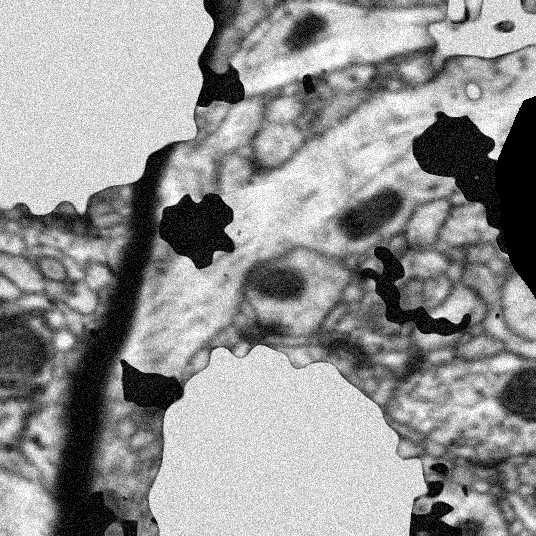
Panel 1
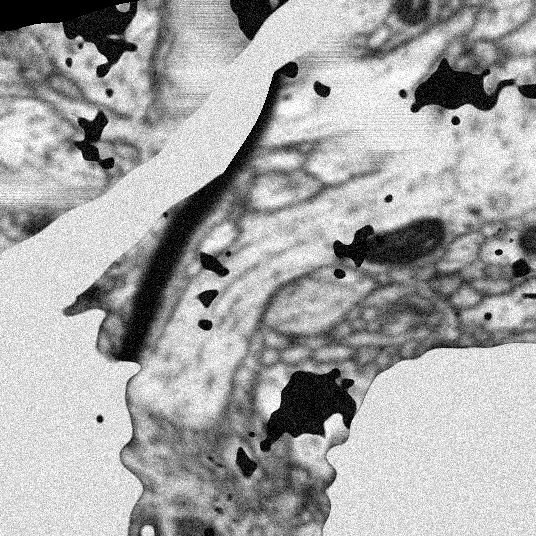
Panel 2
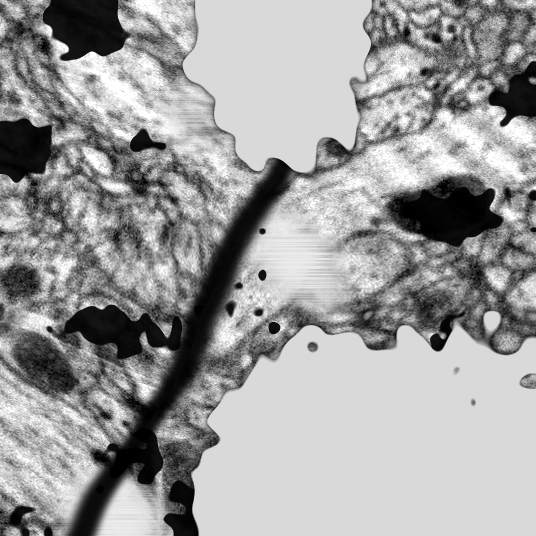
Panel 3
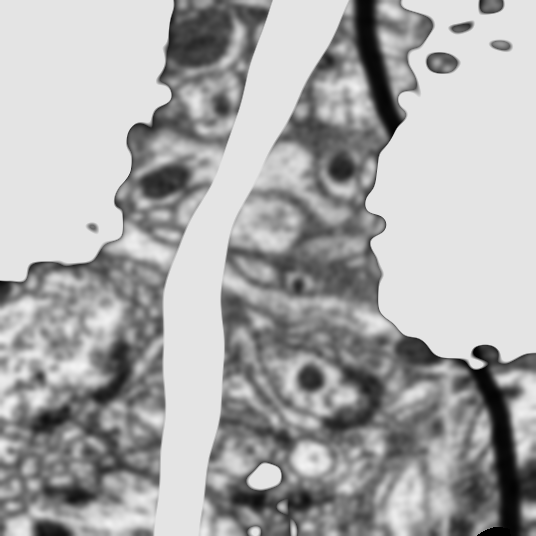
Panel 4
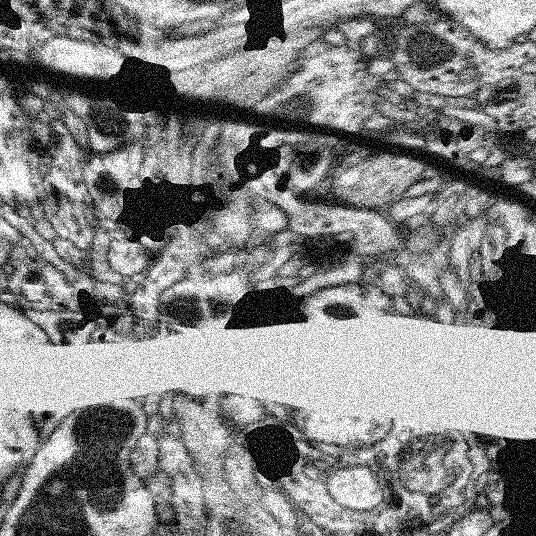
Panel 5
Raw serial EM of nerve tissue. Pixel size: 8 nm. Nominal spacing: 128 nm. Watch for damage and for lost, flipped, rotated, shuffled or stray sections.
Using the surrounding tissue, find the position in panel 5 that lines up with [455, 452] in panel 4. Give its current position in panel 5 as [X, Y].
[203, 474]

